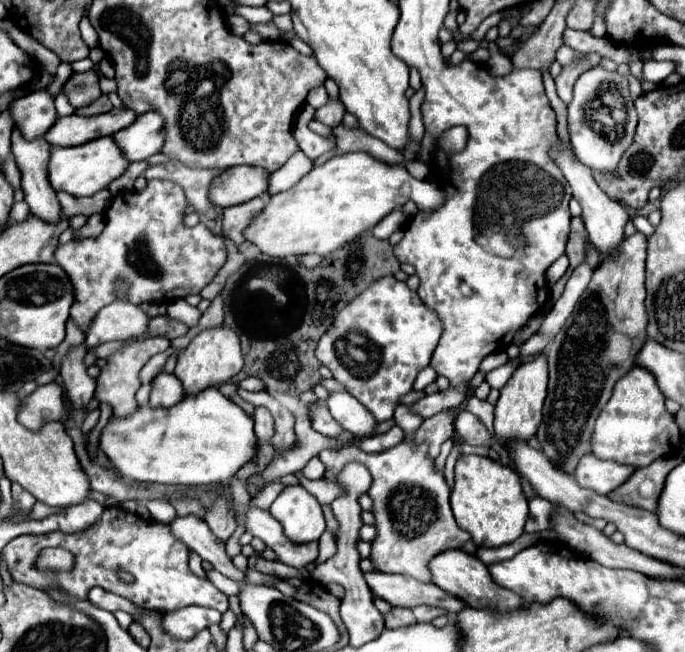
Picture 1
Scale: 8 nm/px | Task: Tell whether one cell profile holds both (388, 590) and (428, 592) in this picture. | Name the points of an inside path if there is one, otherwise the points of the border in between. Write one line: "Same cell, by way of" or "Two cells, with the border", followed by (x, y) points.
Same cell, by way of (408, 587)

